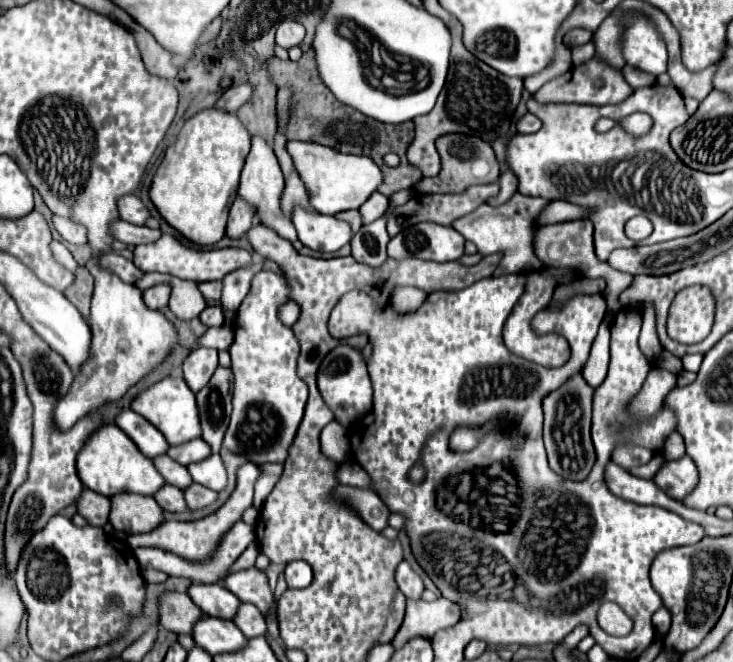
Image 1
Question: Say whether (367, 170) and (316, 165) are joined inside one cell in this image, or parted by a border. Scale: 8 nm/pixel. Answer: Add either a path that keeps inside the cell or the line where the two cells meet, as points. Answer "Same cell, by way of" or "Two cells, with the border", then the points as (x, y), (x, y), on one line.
Same cell, by way of (341, 171)

